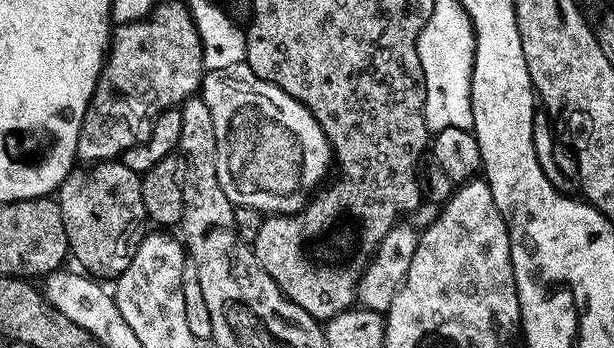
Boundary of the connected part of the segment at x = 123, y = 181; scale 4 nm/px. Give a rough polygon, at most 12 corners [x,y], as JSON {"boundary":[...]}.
{"boundary":[[76,168],[57,200],[70,256],[118,279],[149,229],[142,176]]}

